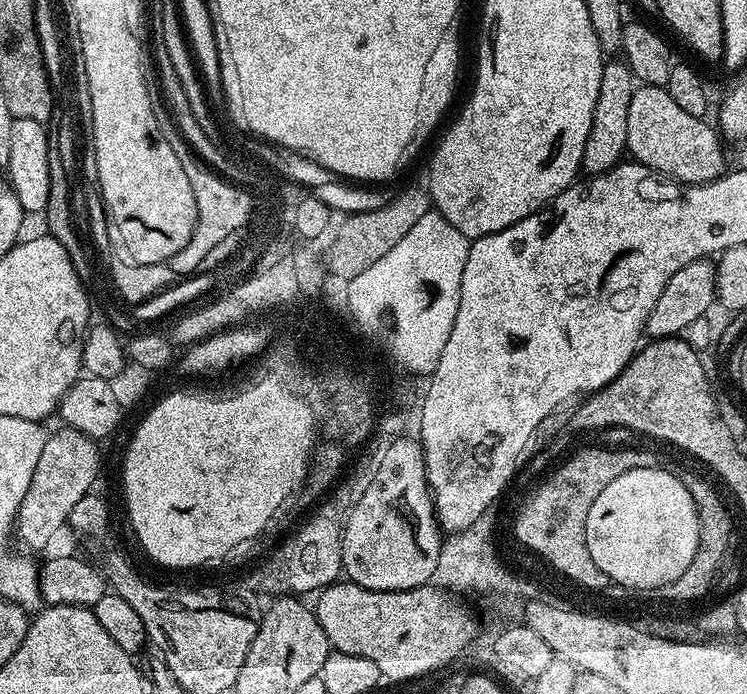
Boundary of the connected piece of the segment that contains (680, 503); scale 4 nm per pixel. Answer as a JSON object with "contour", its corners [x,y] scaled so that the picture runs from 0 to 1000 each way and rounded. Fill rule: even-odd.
{"contour":[[[885,671],[838,677],[801,712],[784,746],[784,787],[821,843],[873,847],[902,839],[937,791],[937,754],[916,695]]]}

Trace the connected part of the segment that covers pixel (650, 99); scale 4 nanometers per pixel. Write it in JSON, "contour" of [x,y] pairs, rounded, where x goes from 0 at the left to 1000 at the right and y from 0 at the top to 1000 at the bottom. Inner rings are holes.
{"contour":[[[881,121],[853,125],[843,141],[843,160],[838,169],[839,223],[850,235],[874,242],[884,252],[893,254],[896,259],[905,259],[909,265],[944,265],[960,259],[972,246],[968,213],[971,209],[963,189],[954,180],[952,184],[948,176],[946,171],[929,164],[918,164],[918,159],[913,159],[913,153],[908,153],[908,147],[897,141],[893,125]]]}

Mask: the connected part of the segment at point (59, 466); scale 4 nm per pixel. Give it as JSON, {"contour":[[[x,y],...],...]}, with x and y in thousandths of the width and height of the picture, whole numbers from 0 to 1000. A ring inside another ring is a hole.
{"contour":[[[80,614],[75,624],[66,627],[56,643],[56,656],[51,659],[51,671],[46,671],[46,689],[40,689],[40,706],[29,718],[21,736],[19,772],[32,790],[59,790],[70,778],[70,771],[91,754],[94,735],[104,725],[104,718],[119,713],[124,707],[123,696],[134,680],[134,651],[130,635],[122,628],[90,614]]]}

